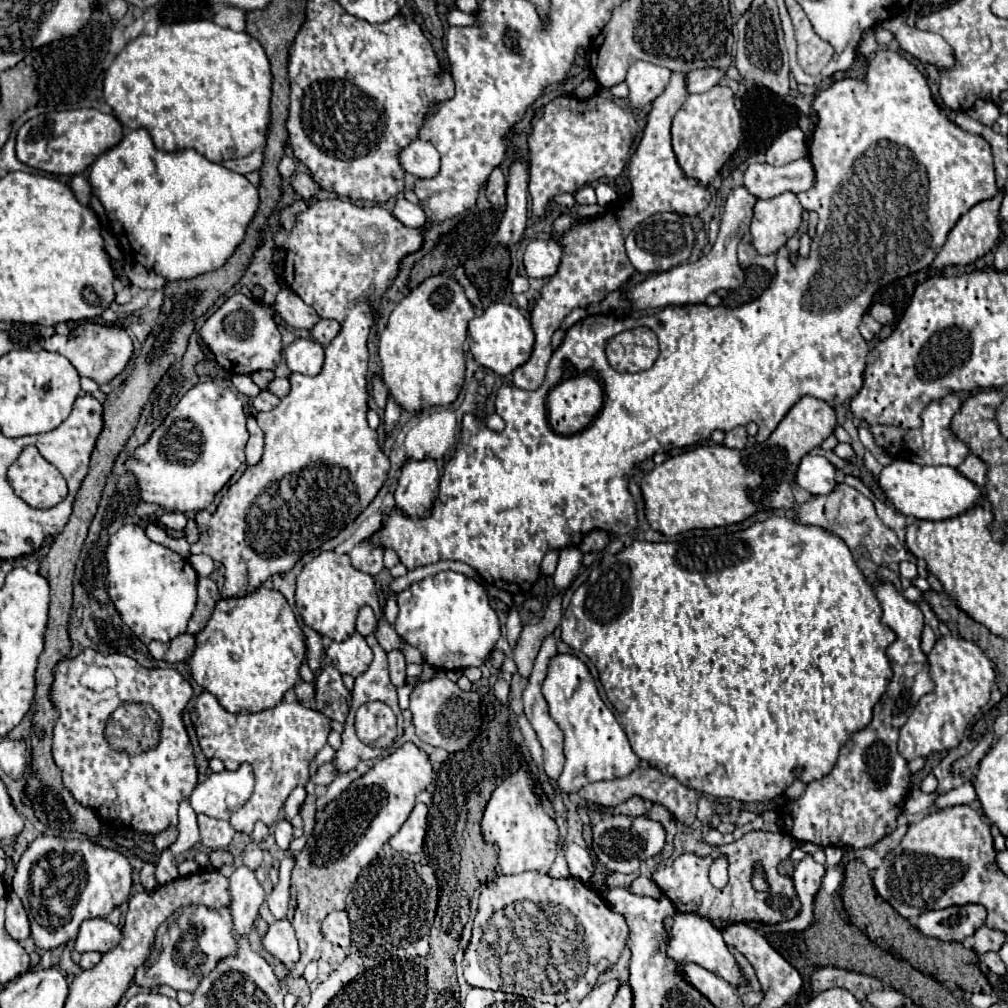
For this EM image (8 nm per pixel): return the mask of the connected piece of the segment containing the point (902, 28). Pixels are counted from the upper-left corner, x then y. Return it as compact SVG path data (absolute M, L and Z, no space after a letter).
M903 15L883 21L883 27L895 35L905 53L917 57L921 63L931 63L939 71L955 67L955 53L951 53L951 45L939 33L909 27Z

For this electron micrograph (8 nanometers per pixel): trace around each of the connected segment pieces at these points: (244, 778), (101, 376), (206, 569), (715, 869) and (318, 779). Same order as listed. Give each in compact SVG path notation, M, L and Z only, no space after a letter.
M243 763L235 771L211 773L195 787L189 801L195 813L205 813L215 819L229 819L231 813L241 809L253 793L255 777L251 765Z
M85 323L85 325L80 325L80 335L71 334L63 337L63 335L55 333L47 341L43 341L39 349L61 353L63 357L67 357L73 363L73 367L77 369L77 373L81 377L89 377L95 383L103 385L103 383L109 383L113 377L117 377L125 369L125 365L129 363L129 359L133 355L133 341L127 335L127 331L121 327Z
M191 555L189 563L193 565L199 577L209 577L213 573L213 559L207 555Z
M721 855L713 861L709 869L709 881L713 887L725 887L727 885L727 859Z
M325 763L325 765L319 767L319 771L317 771L317 775L313 777L313 781L315 781L315 785L329 785L329 783L333 781L333 777L335 777L333 765L331 765L331 763Z

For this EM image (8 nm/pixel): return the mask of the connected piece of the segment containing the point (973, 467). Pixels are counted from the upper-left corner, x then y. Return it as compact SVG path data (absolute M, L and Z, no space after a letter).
M969 453L969 457L957 467L967 479L971 479L973 483L977 483L979 487L983 487L987 483L987 465L981 457Z

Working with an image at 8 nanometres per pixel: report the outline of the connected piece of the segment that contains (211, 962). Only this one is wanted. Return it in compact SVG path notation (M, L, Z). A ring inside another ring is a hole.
M187 905L175 911L159 929L149 959L139 965L135 983L147 989L169 985L175 991L195 991L199 981L215 969L223 957L233 957L237 949L231 911L227 907L207 909L205 905Z

